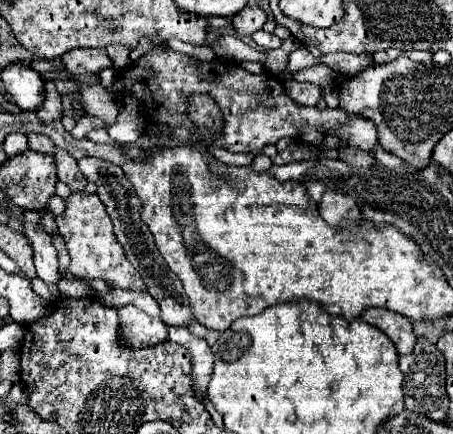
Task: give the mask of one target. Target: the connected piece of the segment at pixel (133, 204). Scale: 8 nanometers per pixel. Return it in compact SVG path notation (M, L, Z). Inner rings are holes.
M85 156L85 158L79 160L79 170L83 172L83 176L89 182L97 184L99 198L105 204L107 214L109 214L109 218L113 222L115 238L125 248L127 260L131 260L135 270L141 274L143 282L147 286L147 292L159 302L163 322L165 324L173 324L173 326L185 326L193 318L193 314L189 310L187 294L185 294L183 284L179 282L177 274L173 274L169 270L169 266L163 262L163 256L159 254L159 248L155 246L155 240L151 238L151 232L147 230L143 220L139 220L139 198L135 198L135 190L133 190L129 178L125 176L125 172L121 170L121 166L111 164L107 160L101 160L101 158Z

